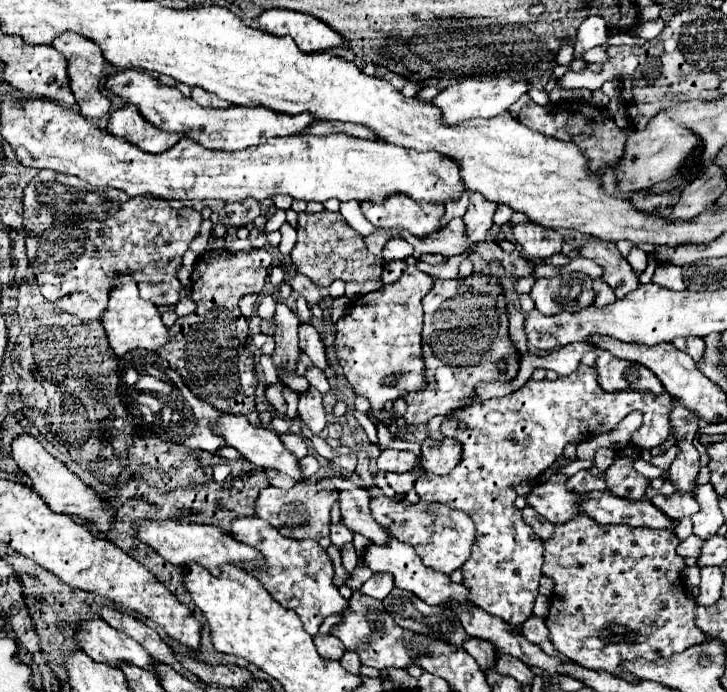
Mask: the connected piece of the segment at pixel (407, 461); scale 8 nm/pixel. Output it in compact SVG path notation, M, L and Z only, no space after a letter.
M382 450L378 460L376 460L376 466L378 470L382 472L406 472L414 466L416 462L416 456L412 452L402 452L402 450Z

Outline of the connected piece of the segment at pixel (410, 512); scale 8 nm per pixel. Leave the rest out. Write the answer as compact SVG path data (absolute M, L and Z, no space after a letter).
M376 496L372 498L372 516L400 542L410 544L416 550L416 554L422 558L422 562L438 572L452 574L470 556L470 548L474 540L474 524L470 516L466 516L460 510L444 508L442 504L424 502L424 500L420 500L418 504L410 504L408 500L394 502L386 496Z

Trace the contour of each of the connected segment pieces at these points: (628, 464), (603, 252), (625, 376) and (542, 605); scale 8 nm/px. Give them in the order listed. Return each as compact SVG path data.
M616 452L614 464L604 472L606 490L618 498L636 502L646 500L646 488L650 488L650 480L634 470L634 458L624 452Z
M588 238L580 248L578 248L580 256L594 260L596 264L600 264L604 268L604 282L608 282L616 296L622 298L624 294L632 292L634 288L638 288L638 276L632 272L630 264L626 262L626 258L618 252L614 242L608 240L600 240L600 238Z
M604 350L598 356L596 370L598 370L598 382L606 392L618 392L618 390L636 390L650 394L664 392L664 386L654 372L650 372L642 364L620 360L612 356L608 350Z
M539 594L535 600L533 614L544 619L547 618L550 604L551 600L549 597Z

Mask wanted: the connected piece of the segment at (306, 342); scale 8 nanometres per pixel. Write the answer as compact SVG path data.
M302 324L298 330L298 340L300 340L300 348L308 354L308 358L320 368L326 370L328 368L328 360L326 360L326 346L320 338L320 332L310 326L310 324Z

